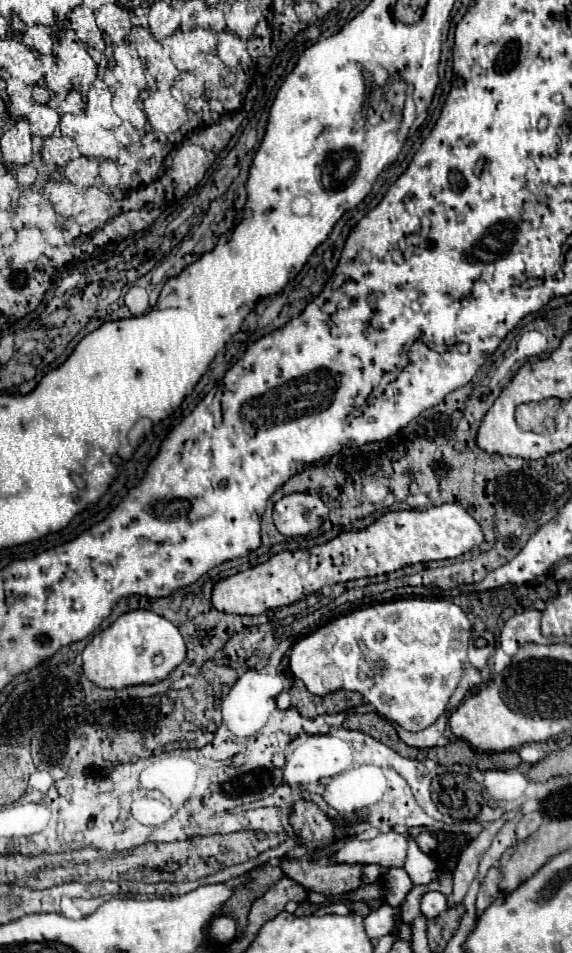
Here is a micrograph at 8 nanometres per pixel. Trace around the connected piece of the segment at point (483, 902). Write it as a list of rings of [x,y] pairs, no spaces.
[[[493,866],[487,874],[487,878],[481,882],[481,888],[479,888],[479,894],[477,894],[477,916],[481,916],[489,906],[491,902],[495,900],[497,892],[499,892],[499,868]]]

